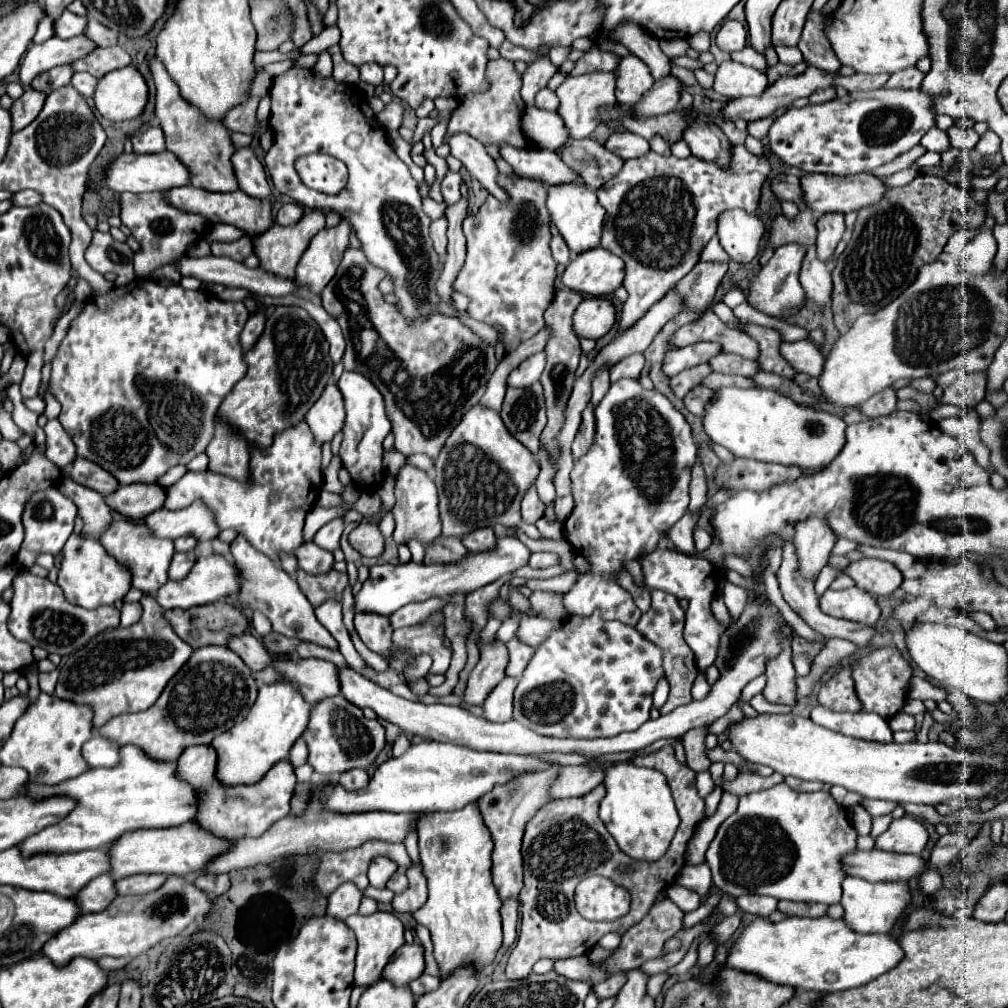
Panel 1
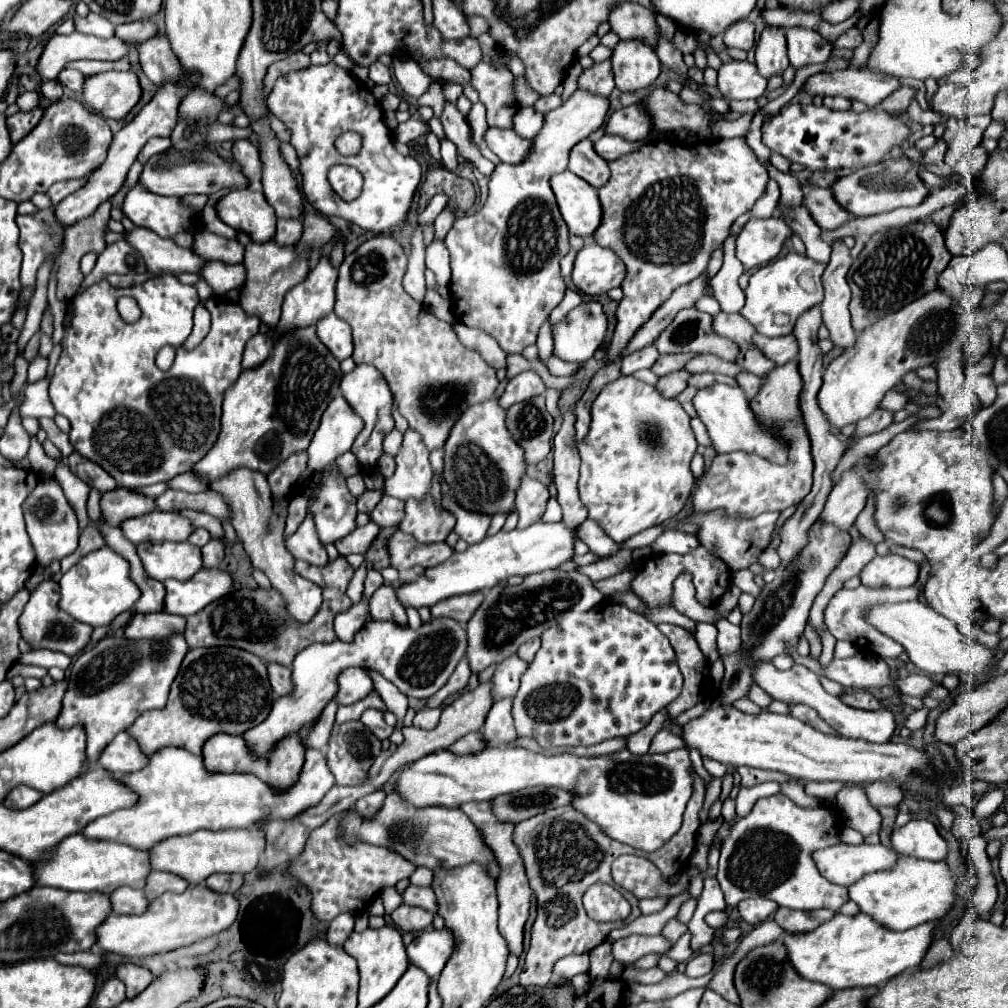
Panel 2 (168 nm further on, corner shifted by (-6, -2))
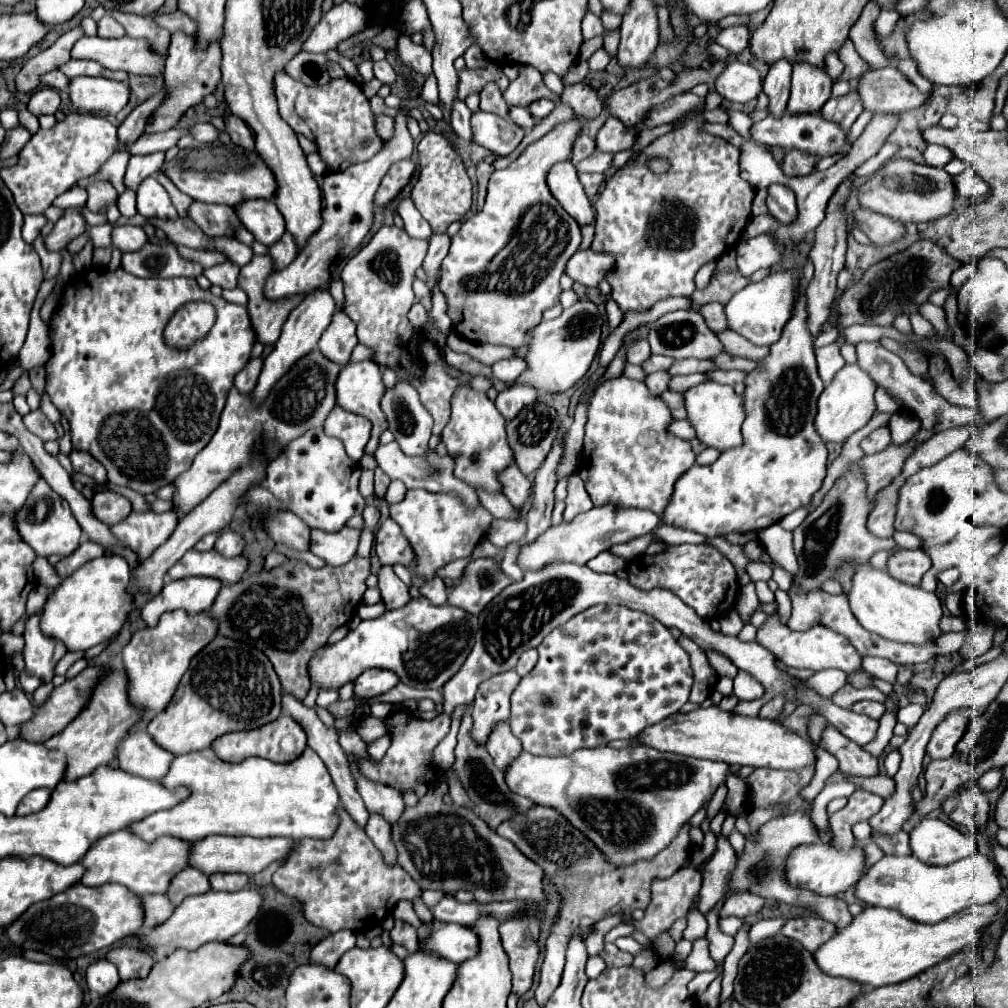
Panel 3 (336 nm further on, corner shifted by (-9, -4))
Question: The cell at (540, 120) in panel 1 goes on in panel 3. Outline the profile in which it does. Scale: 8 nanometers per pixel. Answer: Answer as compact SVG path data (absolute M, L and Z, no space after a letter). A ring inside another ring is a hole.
M512 106L508 116L510 116L518 126L522 126L524 130L532 130L532 128L536 126L536 118L532 118L532 114L530 114L530 110L528 110L528 108Z

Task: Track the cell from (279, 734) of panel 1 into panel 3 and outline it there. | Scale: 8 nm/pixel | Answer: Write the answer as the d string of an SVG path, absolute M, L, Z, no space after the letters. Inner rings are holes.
M426 598L410 600L400 610L384 612L376 620L364 620L358 628L350 630L340 642L318 648L308 662L310 682L318 684L318 690L338 690L346 682L352 682L358 674L372 666L352 664L386 664L376 666L398 674L400 682L422 688L442 690L442 686L460 670L468 658L478 630L478 620L472 614L454 606L432 606Z

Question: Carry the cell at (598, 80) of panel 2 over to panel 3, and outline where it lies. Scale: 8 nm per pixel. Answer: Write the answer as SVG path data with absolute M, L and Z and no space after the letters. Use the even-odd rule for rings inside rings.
M576 82L576 84L566 86L562 94L562 102L570 104L576 116L582 116L588 120L596 118L604 106L598 90L586 82Z

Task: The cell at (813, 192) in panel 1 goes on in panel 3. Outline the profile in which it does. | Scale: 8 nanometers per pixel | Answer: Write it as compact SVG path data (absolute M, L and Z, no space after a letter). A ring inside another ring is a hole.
M904 158L890 160L858 188L858 202L862 208L890 216L900 222L930 222L942 218L952 212L954 200L956 190L950 174L946 174L942 168L932 168Z

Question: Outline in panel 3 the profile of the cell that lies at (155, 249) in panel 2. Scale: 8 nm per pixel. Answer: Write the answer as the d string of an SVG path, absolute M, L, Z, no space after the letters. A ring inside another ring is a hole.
M114 226L112 230L112 244L118 246L122 252L136 252L148 242L146 232L140 226Z

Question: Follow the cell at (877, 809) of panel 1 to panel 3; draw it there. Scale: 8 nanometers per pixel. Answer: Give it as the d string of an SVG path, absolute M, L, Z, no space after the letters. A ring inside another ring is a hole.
M978 852L948 866L928 866L914 856L884 856L856 884L858 900L868 906L898 910L902 916L920 924L936 924L964 908L990 904L1000 892L996 866Z

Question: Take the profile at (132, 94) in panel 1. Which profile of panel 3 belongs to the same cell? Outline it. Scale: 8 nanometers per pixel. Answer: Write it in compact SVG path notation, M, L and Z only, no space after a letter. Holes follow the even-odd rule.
M72 78L70 100L78 110L118 114L130 98L130 84L108 78Z

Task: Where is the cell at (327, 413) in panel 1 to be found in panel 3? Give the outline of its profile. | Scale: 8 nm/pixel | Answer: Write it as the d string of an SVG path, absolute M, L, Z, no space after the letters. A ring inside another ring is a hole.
M338 404L334 406L332 414L328 414L328 418L324 422L324 432L328 436L342 440L346 454L354 462L358 462L362 458L364 446L370 438L370 430L372 430L370 420L366 420L358 414L352 414L348 410L342 410Z

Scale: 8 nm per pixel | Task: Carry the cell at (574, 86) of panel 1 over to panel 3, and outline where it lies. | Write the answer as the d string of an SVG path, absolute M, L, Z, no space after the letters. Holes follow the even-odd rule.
M570 118L560 122L540 140L526 146L526 150L504 170L496 170L488 182L488 196L482 212L462 222L462 228L452 236L452 246L448 256L442 262L442 280L440 290L448 300L448 314L452 318L454 332L464 336L470 342L488 342L502 344L510 348L522 348L530 342L530 330L542 322L544 310L560 302L560 276L564 274L566 262L580 246L580 226L568 216L566 210L558 204L546 184L546 176L556 162L570 160L572 144L582 130L582 118ZM538 204L536 214L526 218L526 212Z

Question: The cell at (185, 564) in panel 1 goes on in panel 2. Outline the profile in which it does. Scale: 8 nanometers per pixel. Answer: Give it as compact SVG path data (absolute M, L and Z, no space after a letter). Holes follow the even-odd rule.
M211 538L203 548L203 566L205 568L219 568L221 560L225 558L225 542L221 538Z

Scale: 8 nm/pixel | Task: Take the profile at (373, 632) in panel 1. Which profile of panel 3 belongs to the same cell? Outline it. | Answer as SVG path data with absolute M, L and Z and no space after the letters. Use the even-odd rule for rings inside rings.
M382 566L378 572L378 588L382 594L382 602L386 606L386 610L398 610L402 606L408 604L410 592L408 586L392 572L390 566Z

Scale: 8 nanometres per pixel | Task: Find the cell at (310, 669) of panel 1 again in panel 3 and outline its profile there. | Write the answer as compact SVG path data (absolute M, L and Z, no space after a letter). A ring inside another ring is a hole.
M370 668L354 680L354 696L374 698L378 694L388 692L392 686L396 686L396 682L398 682L398 678L390 670Z

